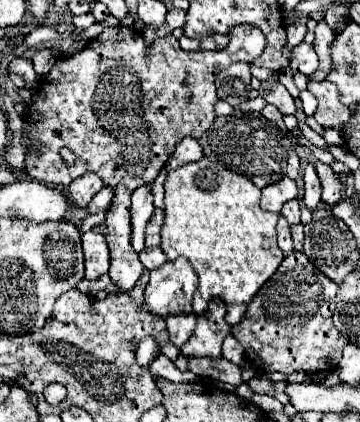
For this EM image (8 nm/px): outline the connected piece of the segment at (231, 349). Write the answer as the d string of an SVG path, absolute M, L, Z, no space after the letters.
M229 333L229 335L225 337L225 341L223 341L223 357L229 359L229 361L233 361L235 365L241 365L243 353L245 353L245 349L241 347L241 343L237 343L237 341L231 337L231 333Z

